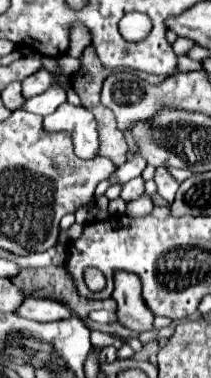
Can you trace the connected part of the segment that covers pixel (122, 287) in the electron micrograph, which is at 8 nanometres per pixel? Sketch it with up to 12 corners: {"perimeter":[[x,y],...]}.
{"perimeter":[[118,271],[112,298],[123,327],[153,329],[153,313],[141,297],[141,279]]}

